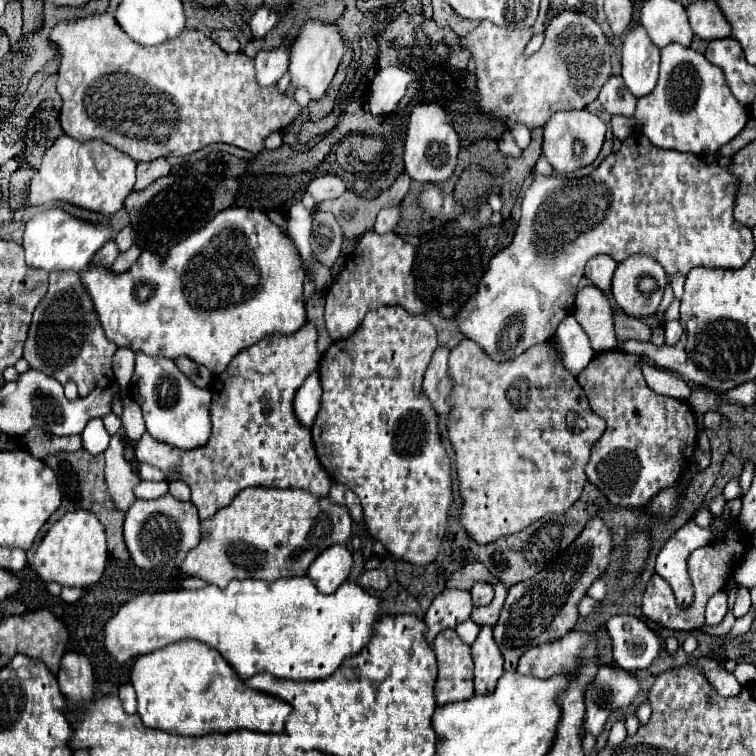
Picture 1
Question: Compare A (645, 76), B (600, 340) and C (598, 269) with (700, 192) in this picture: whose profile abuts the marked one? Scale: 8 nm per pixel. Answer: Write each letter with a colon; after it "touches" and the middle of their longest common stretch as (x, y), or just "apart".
A: apart
B: touches (574, 301)
C: touches (595, 256)

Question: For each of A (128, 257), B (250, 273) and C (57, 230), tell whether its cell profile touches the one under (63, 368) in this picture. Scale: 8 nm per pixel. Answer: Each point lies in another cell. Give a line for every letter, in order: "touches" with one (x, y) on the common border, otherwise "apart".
A: apart
B: touches (95, 312)
C: touches (63, 269)

